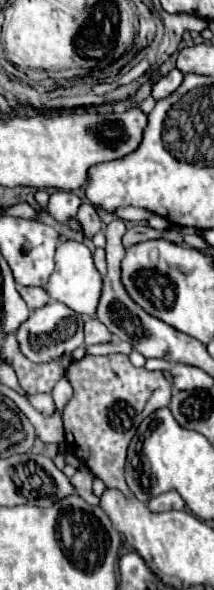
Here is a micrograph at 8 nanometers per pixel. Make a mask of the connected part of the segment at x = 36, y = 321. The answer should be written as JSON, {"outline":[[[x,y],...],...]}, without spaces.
{"outline":[[[57,301],[47,303],[45,307],[31,311],[29,319],[19,325],[17,343],[19,343],[21,353],[35,363],[59,359],[63,355],[73,353],[77,347],[83,345],[83,317],[73,313],[63,303],[57,303]]]}

